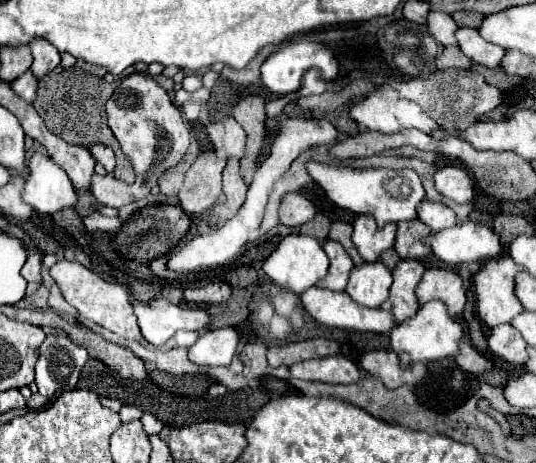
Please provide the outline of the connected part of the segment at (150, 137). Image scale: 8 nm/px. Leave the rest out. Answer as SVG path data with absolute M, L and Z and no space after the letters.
M133 73L125 77L109 97L105 111L109 129L115 131L115 139L119 141L121 151L133 165L135 183L125 185L117 183L113 175L95 175L91 195L107 207L123 207L127 203L147 197L153 185L159 183L159 177L183 159L189 149L189 129L183 123L181 111L171 103L167 91L153 77L143 73Z

